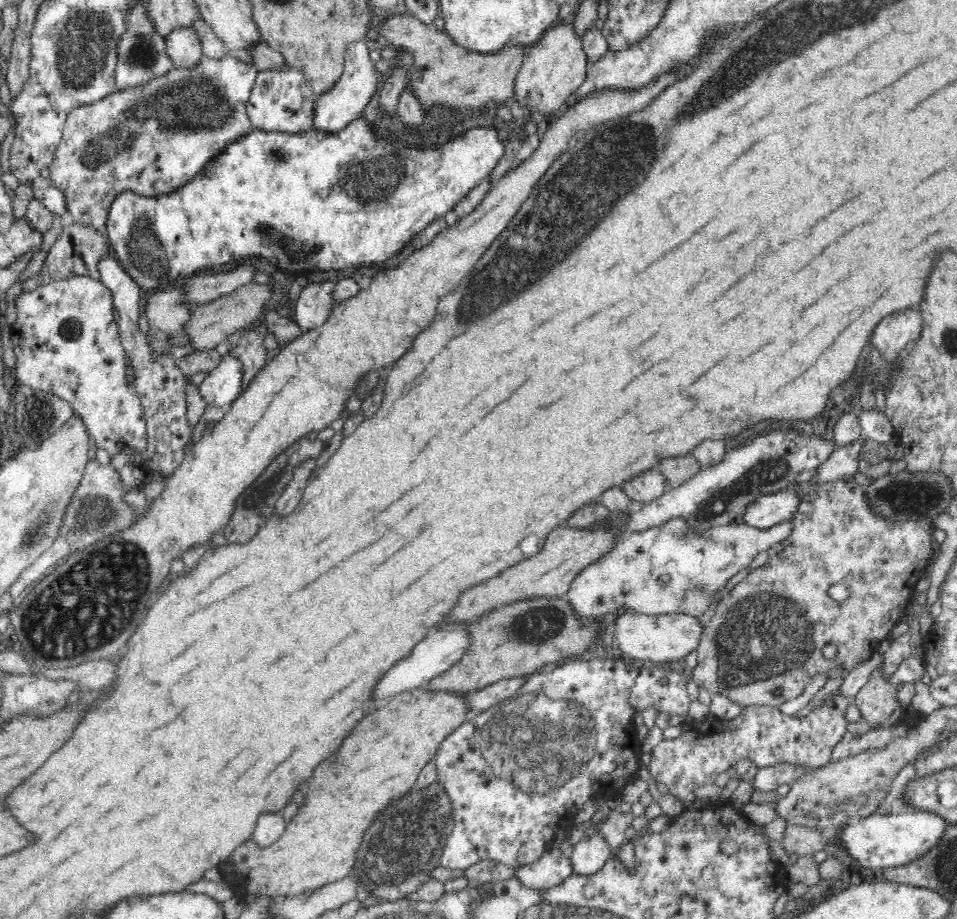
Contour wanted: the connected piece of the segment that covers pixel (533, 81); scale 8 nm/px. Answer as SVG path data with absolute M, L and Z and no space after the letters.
M560 20L530 45L516 78L516 97L527 112L536 110L556 117L564 110L565 98L584 84L589 69L583 35L573 21Z

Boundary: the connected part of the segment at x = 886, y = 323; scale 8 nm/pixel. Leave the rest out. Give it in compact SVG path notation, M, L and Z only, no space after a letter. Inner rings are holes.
M914 306L896 310L888 316L884 316L872 330L872 342L874 350L881 357L888 357L888 360L899 362L900 350L911 348L916 339L920 336L923 325L921 312Z

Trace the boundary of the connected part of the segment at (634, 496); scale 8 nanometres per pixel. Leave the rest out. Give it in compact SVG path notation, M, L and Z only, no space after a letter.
M648 468L624 480L622 488L631 500L646 504L660 496L668 487L663 474L660 474L656 468Z

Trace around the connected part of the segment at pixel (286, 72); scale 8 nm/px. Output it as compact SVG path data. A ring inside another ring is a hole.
M282 61L275 67L262 69L248 100L248 113L252 119L252 126L254 129L276 132L312 130L311 108L315 96L304 71L290 65L288 61Z

